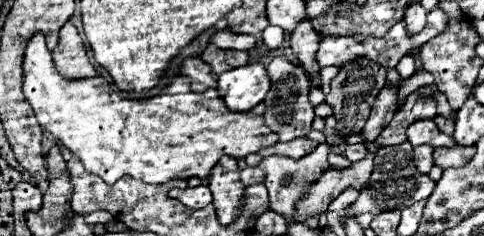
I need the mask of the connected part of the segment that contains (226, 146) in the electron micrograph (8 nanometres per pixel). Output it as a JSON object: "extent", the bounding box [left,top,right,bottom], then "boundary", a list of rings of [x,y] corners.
{"extent":[24,34,278,184],"boundary":[[[34,34],[32,40],[28,42],[28,48],[26,48],[26,58],[24,58],[24,96],[26,100],[30,102],[36,118],[38,118],[38,124],[48,130],[50,134],[54,134],[74,156],[78,156],[84,164],[84,168],[92,174],[98,174],[106,184],[114,184],[118,178],[122,176],[132,176],[136,180],[142,180],[142,182],[148,182],[148,184],[164,184],[164,182],[170,182],[170,180],[188,180],[192,176],[198,176],[198,178],[210,178],[212,174],[212,168],[216,166],[216,162],[222,158],[222,156],[232,156],[236,160],[242,160],[246,158],[248,154],[254,154],[258,152],[260,148],[266,148],[266,146],[274,146],[278,144],[278,138],[276,134],[272,134],[272,130],[268,130],[268,126],[264,126],[264,116],[256,116],[252,112],[244,112],[244,114],[234,114],[232,110],[228,110],[228,106],[224,106],[224,100],[220,98],[220,92],[218,90],[206,90],[202,94],[198,92],[186,92],[186,94],[158,94],[154,98],[144,98],[144,100],[124,100],[118,96],[118,90],[106,82],[106,78],[102,76],[94,76],[94,78],[84,78],[84,80],[64,80],[58,70],[54,68],[54,62],[52,62],[52,54],[50,50],[46,48],[46,40],[42,34]]]}

